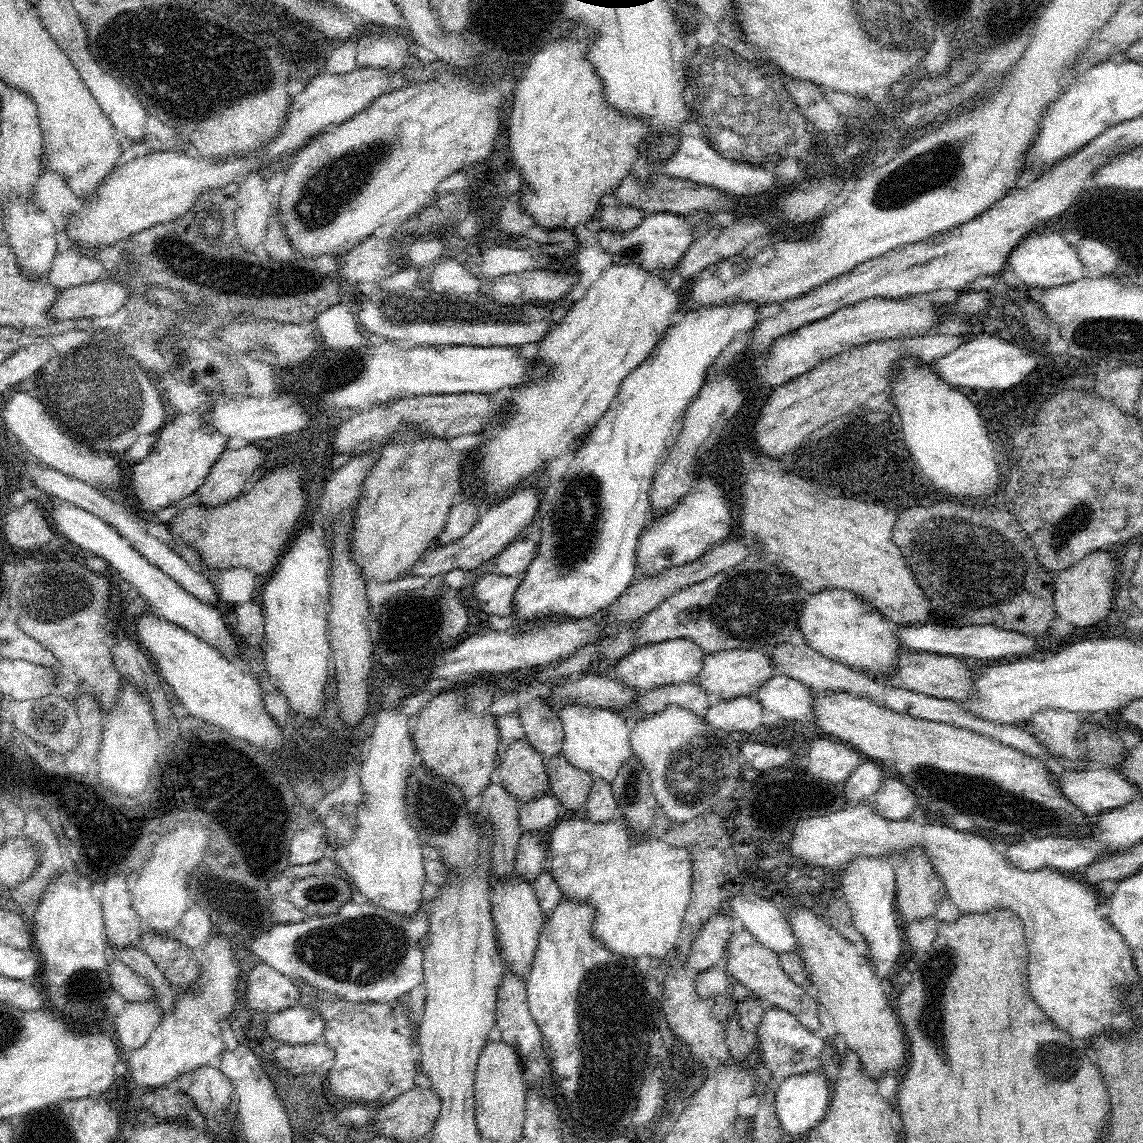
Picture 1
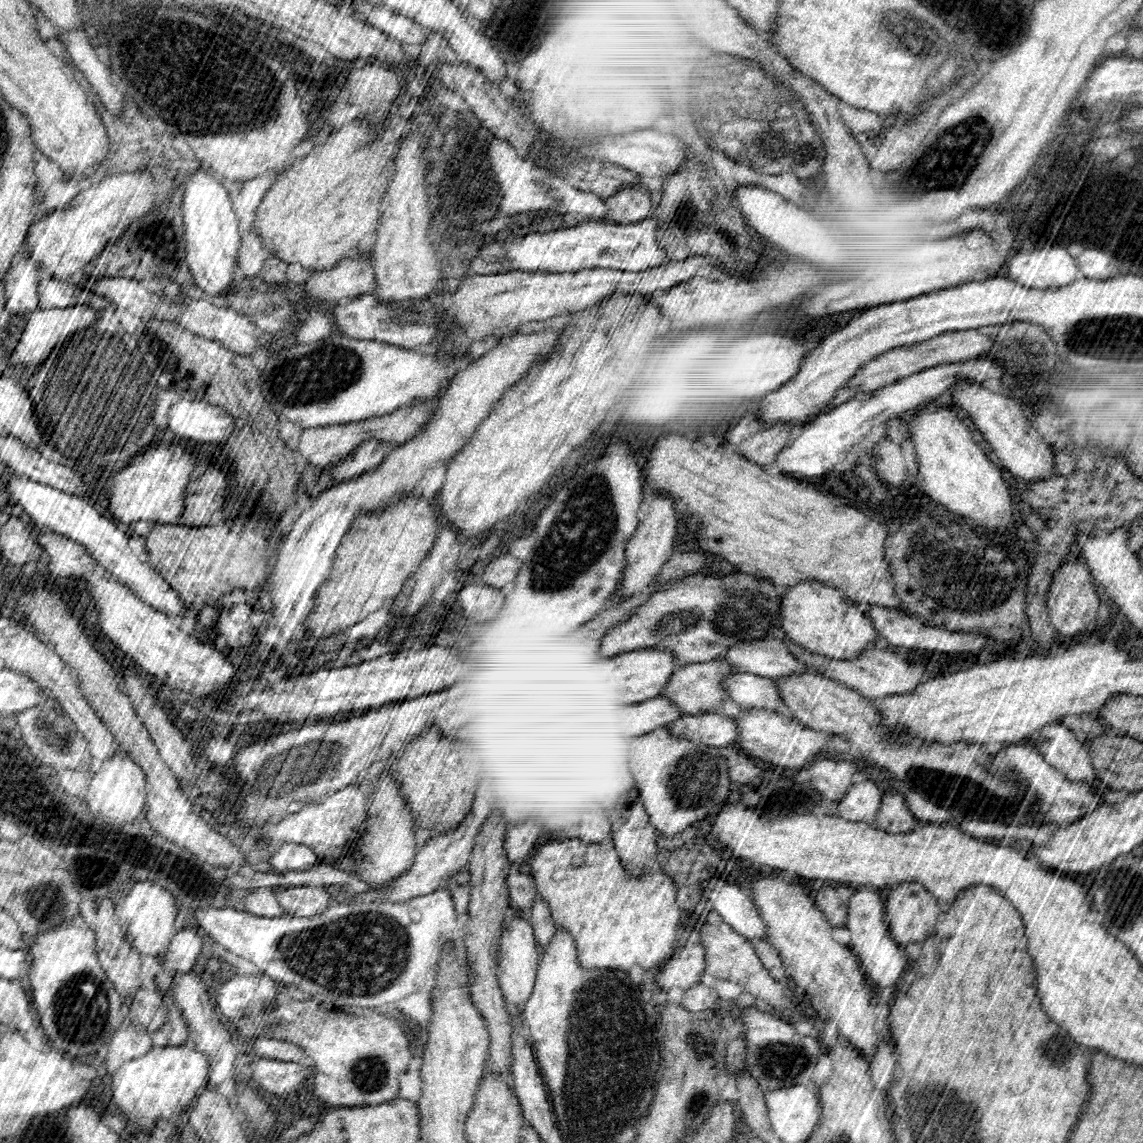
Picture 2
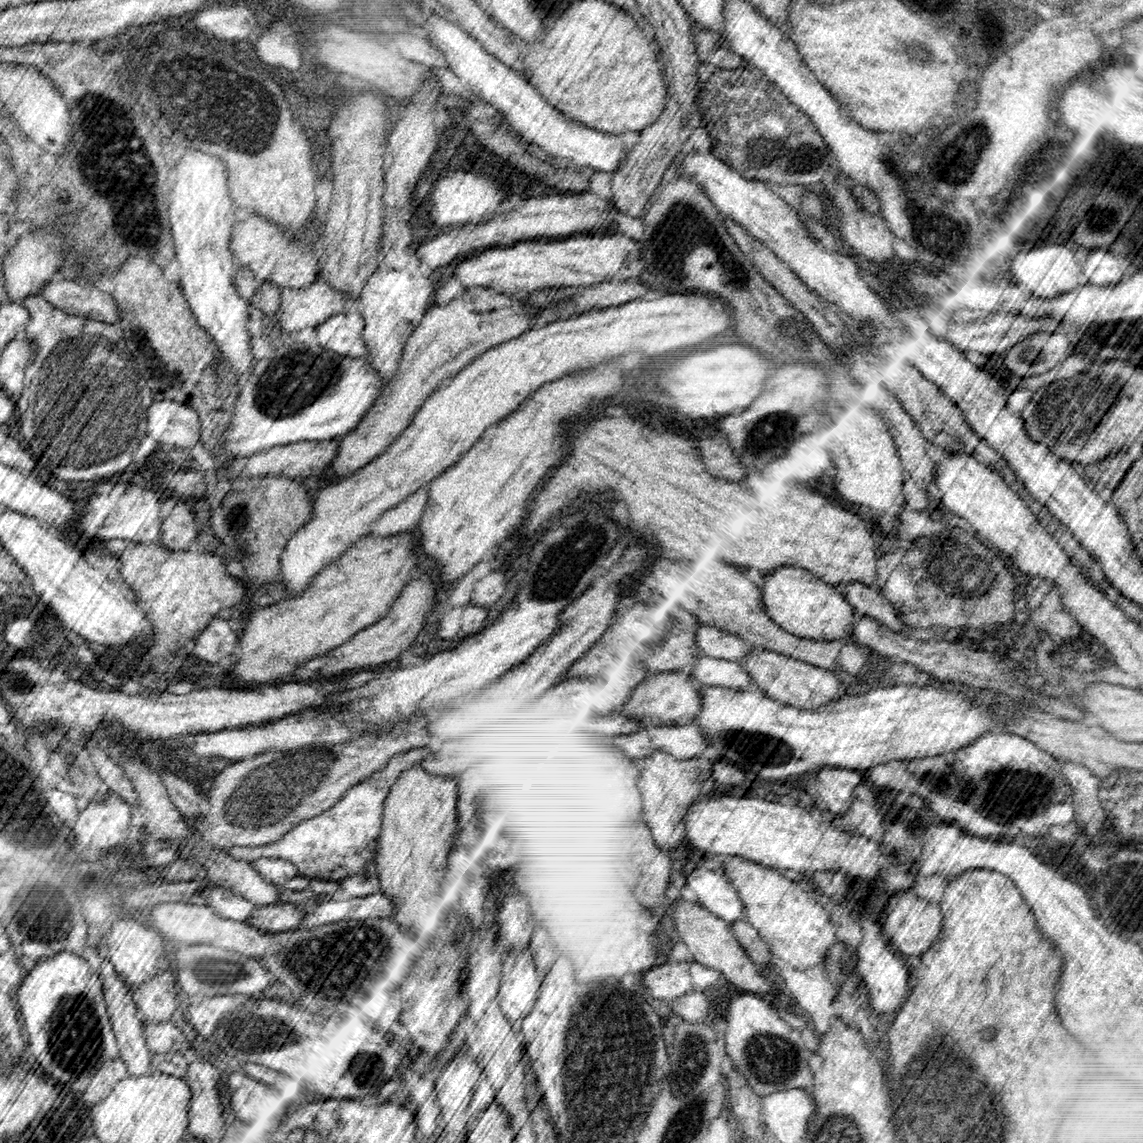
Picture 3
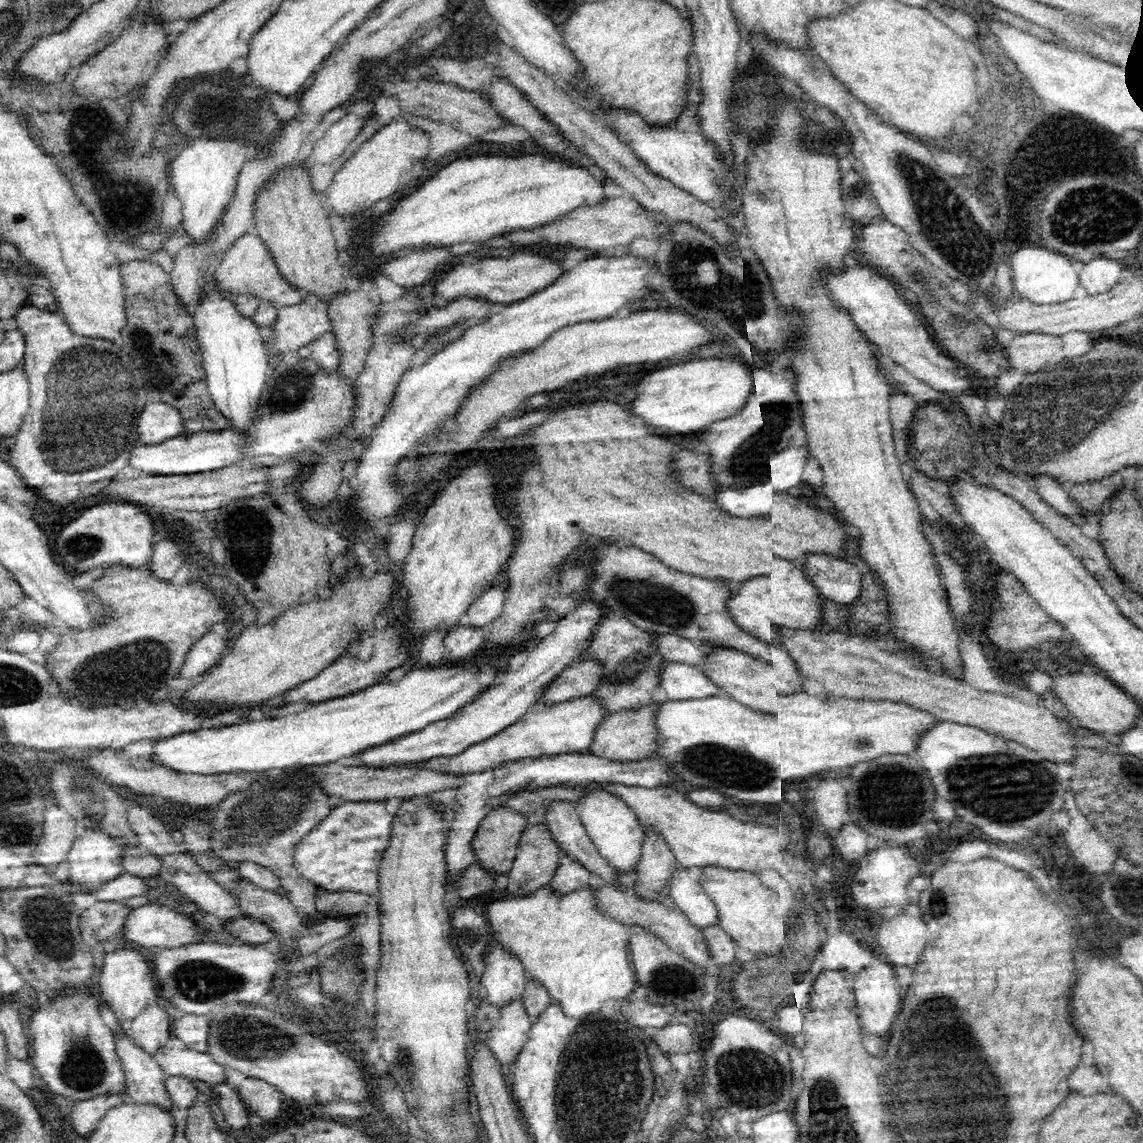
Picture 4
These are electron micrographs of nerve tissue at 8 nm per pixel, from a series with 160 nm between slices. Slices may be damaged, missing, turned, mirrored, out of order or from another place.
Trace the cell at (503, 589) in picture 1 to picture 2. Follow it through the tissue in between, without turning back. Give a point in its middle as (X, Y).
(480, 604)

